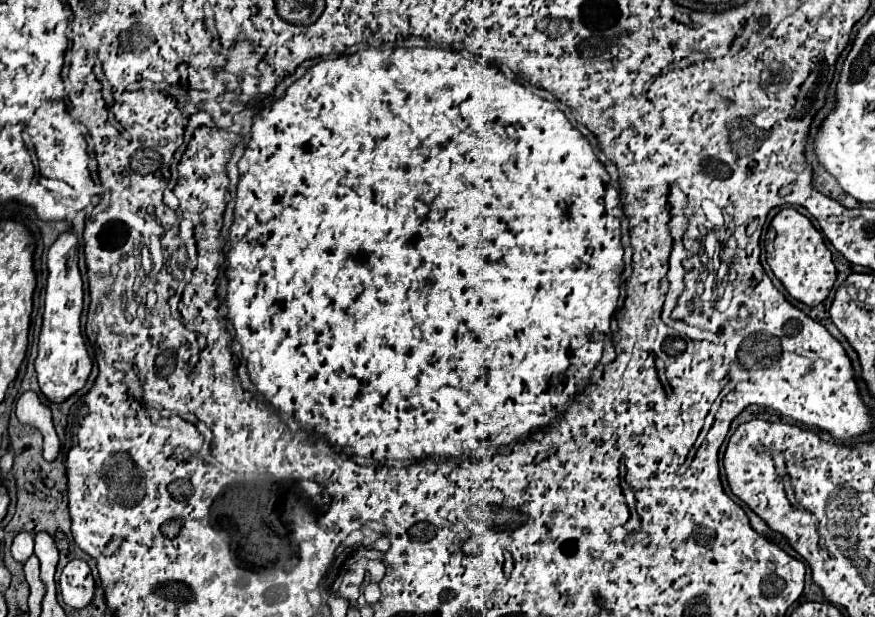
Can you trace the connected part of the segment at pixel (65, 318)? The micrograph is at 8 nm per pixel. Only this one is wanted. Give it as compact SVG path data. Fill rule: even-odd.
M65 231L49 249L47 265L47 295L45 295L45 313L43 327L39 335L39 355L35 359L37 381L41 395L49 403L63 403L77 391L81 391L91 373L91 359L81 335L81 311L83 311L83 279L77 267L79 261L77 237Z

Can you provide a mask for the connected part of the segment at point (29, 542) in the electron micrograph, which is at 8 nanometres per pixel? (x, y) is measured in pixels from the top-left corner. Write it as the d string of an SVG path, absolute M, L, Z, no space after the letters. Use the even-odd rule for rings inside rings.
M27 531L19 533L19 535L15 537L15 541L13 541L13 547L11 547L13 559L25 563L27 557L33 555L33 543L35 543L35 541L33 541L33 535L31 535L31 533L27 533Z

